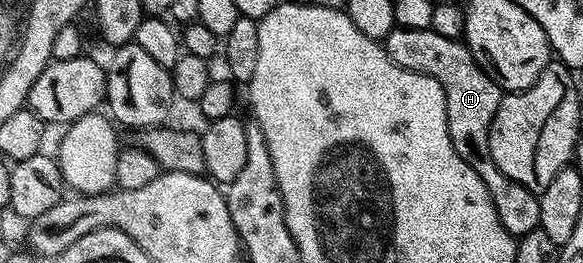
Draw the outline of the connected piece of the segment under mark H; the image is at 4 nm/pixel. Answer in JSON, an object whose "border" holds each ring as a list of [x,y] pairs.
{"border":[[[395,26],[384,41],[388,57],[396,65],[409,71],[419,71],[422,75],[440,81],[440,89],[444,89],[446,98],[446,116],[448,117],[448,133],[452,137],[452,145],[460,157],[484,181],[488,193],[492,197],[492,205],[496,205],[496,213],[500,217],[500,225],[508,229],[508,233],[521,237],[539,230],[540,198],[535,192],[524,189],[516,181],[504,177],[500,169],[496,169],[496,161],[492,161],[492,149],[488,145],[492,117],[496,117],[496,109],[503,97],[503,90],[494,82],[494,78],[474,60],[474,55],[465,42],[448,37],[440,37],[435,31],[417,31]]]}

